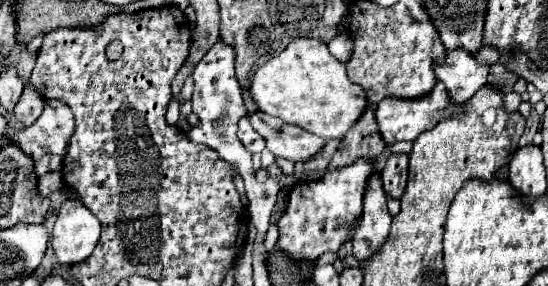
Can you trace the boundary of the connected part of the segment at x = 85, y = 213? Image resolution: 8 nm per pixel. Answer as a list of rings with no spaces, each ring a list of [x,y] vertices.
[[[66,199],[58,211],[52,231],[52,247],[56,259],[66,265],[84,261],[96,247],[100,237],[100,221],[80,199]]]

